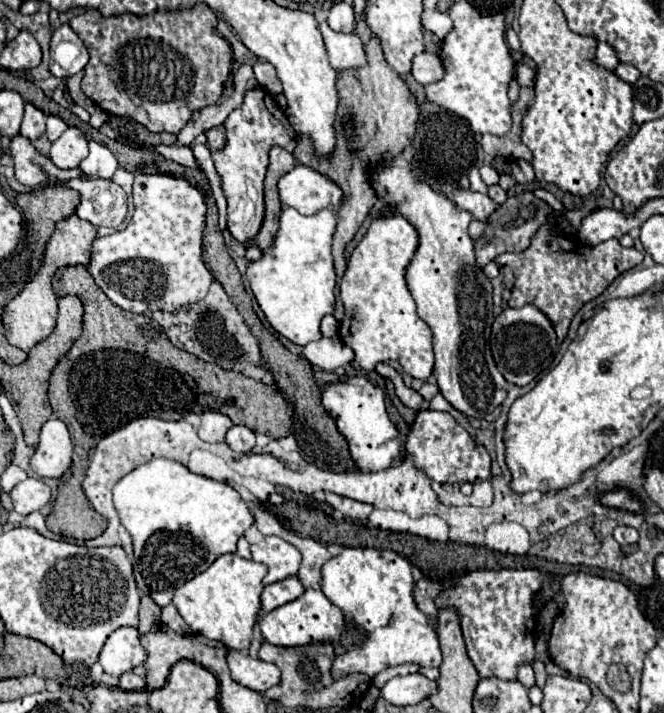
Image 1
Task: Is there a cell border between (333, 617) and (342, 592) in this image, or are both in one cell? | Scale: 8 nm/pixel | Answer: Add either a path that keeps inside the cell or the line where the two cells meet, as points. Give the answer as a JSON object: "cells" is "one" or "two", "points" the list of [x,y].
{"cells":"two","points":[[319,587],[335,606],[343,610],[345,616],[351,620],[352,625],[360,626]]}

